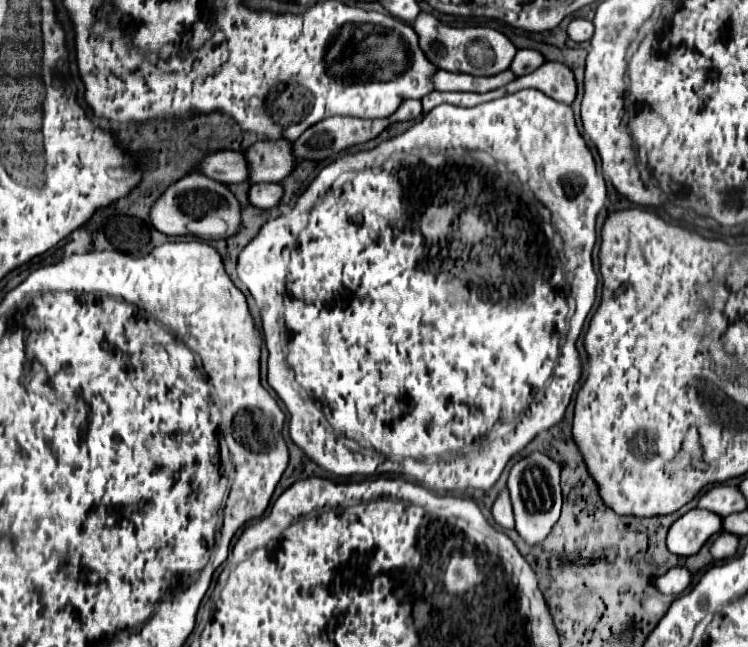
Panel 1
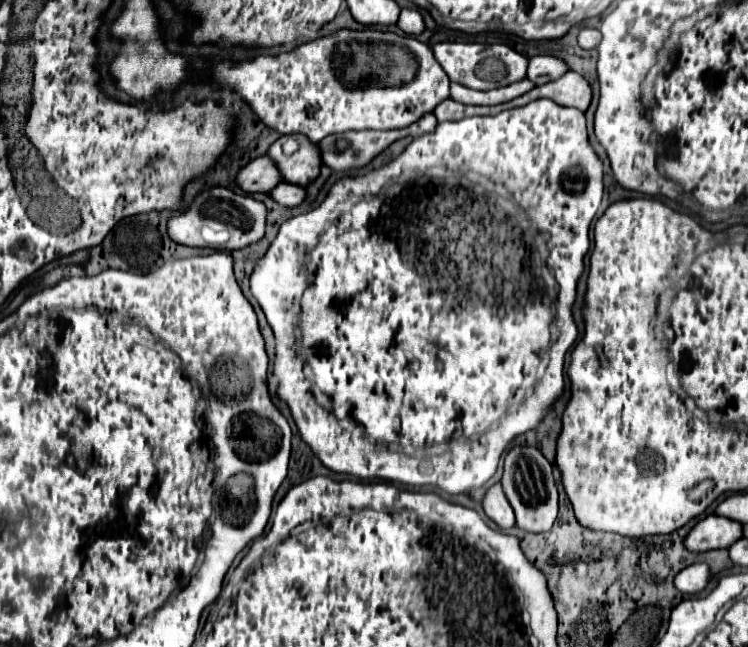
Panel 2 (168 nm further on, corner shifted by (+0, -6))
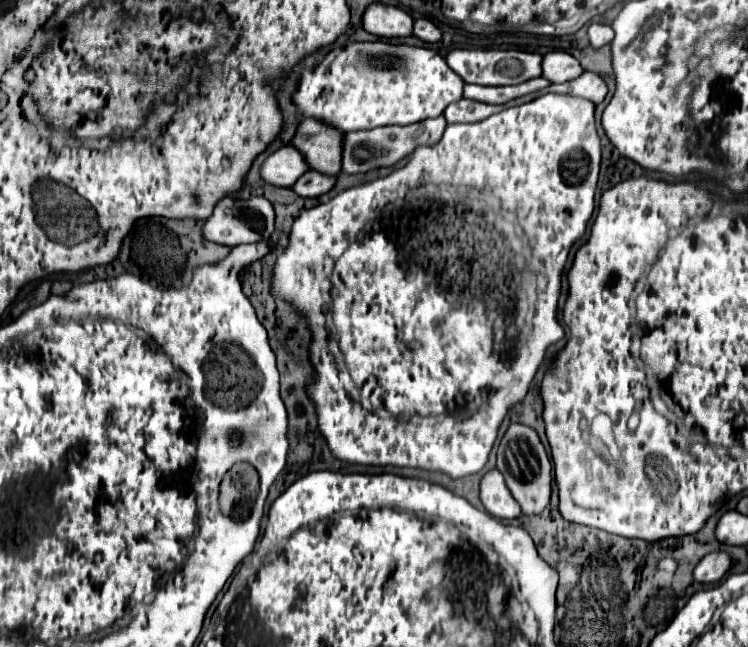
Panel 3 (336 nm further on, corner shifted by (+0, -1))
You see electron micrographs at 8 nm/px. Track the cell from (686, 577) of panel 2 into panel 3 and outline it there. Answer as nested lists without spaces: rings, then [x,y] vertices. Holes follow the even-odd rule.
[[[712,552],[700,560],[700,564],[694,568],[694,580],[698,582],[718,582],[722,576],[730,570],[732,558],[726,552]]]

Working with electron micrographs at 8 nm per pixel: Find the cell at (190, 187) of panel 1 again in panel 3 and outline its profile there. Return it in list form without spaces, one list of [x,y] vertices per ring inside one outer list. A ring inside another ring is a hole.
[[[258,196],[250,200],[238,200],[238,198],[224,198],[214,208],[214,214],[204,224],[204,236],[212,242],[226,244],[226,246],[238,246],[238,244],[250,244],[268,240],[274,232],[274,208],[272,204]]]

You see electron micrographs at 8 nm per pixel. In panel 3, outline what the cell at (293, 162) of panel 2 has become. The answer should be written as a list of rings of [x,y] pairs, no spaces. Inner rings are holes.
[[[308,118],[300,124],[292,146],[296,146],[312,170],[324,174],[338,174],[342,170],[342,142],[344,132],[330,124]]]

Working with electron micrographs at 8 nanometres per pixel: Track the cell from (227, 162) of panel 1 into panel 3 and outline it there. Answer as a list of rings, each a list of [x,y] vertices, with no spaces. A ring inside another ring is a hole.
[[[284,146],[276,150],[260,168],[262,178],[274,186],[292,186],[304,172],[308,172],[308,164],[298,148]]]

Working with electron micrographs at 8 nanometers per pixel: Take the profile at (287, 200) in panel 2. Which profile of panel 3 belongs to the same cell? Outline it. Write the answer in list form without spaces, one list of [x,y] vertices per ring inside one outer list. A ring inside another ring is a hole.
[[[308,170],[304,176],[300,176],[300,180],[292,188],[296,194],[300,194],[304,198],[316,198],[320,194],[326,194],[334,184],[336,184],[336,176]]]

